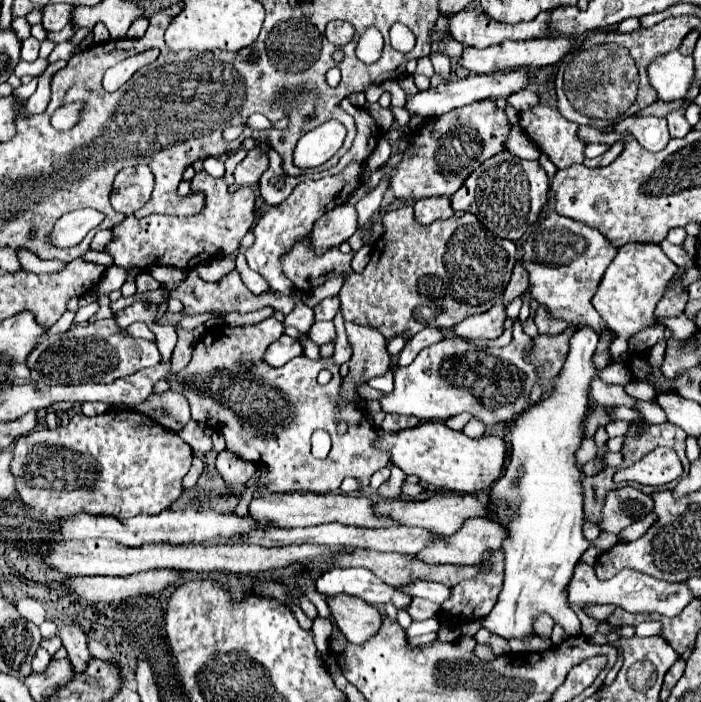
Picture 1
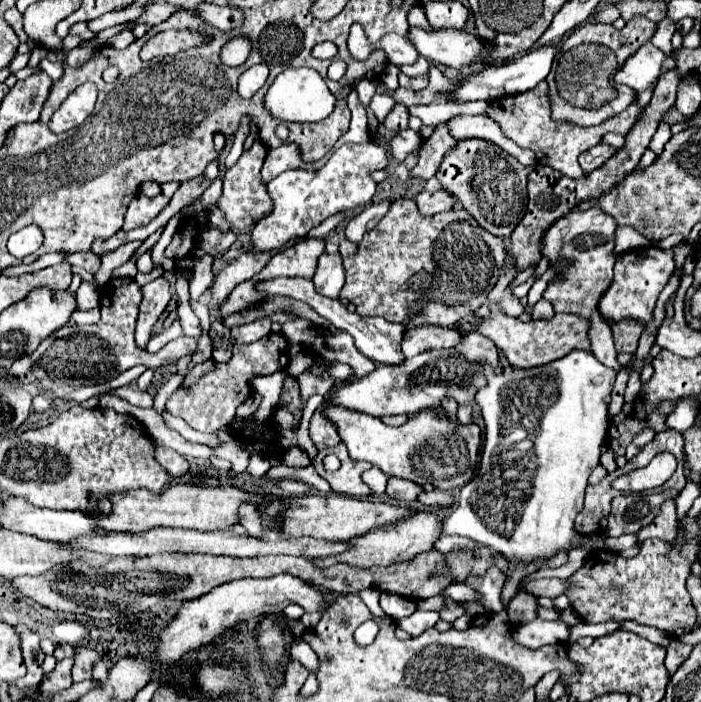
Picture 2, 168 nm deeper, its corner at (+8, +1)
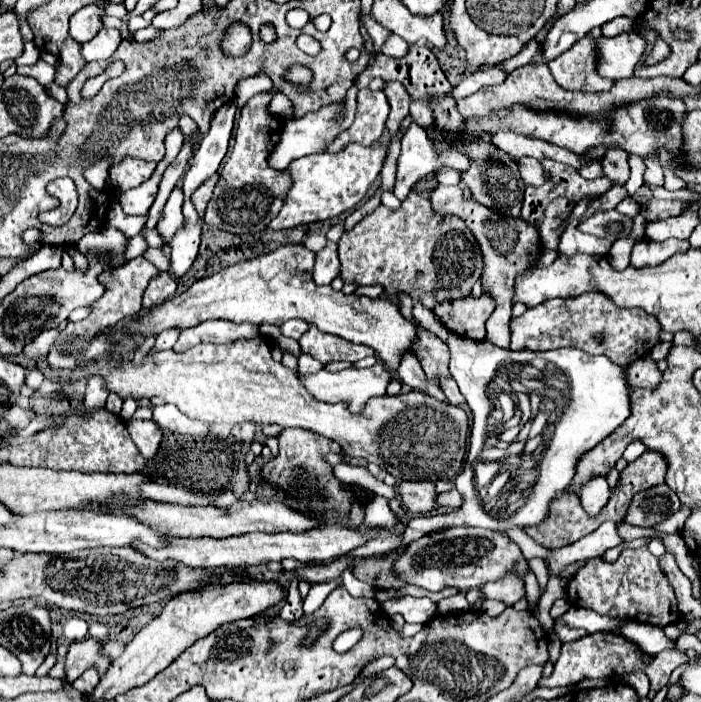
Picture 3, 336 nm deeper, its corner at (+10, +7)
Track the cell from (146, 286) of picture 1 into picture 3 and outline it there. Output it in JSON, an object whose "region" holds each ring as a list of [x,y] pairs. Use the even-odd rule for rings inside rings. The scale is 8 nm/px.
{"region":[[[176,187],[164,207],[164,217],[158,221],[156,231],[160,233],[160,237],[164,241],[168,241],[168,239],[172,239],[176,235],[176,231],[182,225],[184,225],[184,217],[182,217],[182,189]]]}

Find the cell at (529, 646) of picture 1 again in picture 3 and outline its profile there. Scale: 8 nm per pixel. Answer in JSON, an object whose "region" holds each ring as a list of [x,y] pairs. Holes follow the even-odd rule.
{"region":[[[570,607],[564,615],[560,615],[556,621],[566,625],[568,629],[586,629],[588,633],[598,633],[598,631],[614,631],[618,627],[618,619],[608,617],[608,615],[598,615],[592,613],[592,609],[580,609],[580,607]]]}

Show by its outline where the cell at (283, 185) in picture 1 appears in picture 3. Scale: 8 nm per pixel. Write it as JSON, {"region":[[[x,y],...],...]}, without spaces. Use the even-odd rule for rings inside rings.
{"region":[[[352,85],[348,89],[346,101],[344,101],[344,121],[336,121],[336,113],[340,109],[320,109],[318,113],[308,113],[308,117],[300,117],[300,119],[288,119],[282,131],[282,137],[278,141],[278,145],[274,147],[272,155],[268,157],[268,165],[272,169],[282,169],[284,165],[290,165],[290,161],[294,161],[296,157],[304,157],[304,155],[312,155],[312,153],[324,153],[328,143],[334,141],[334,137],[342,131],[348,129],[348,125],[352,125],[354,115],[356,115],[356,95],[358,95],[358,87]]]}

